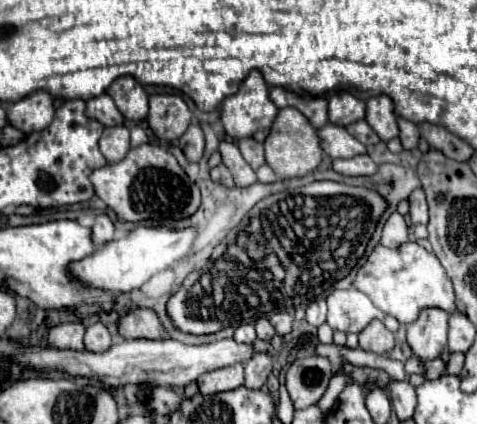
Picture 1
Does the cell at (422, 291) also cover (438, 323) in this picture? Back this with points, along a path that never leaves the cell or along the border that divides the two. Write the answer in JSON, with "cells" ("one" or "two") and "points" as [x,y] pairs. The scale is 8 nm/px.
{"cells":"two","points":[[407,325],[415,322],[425,307],[439,308],[450,313]]}

